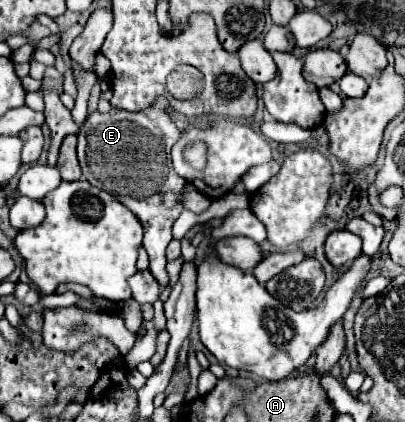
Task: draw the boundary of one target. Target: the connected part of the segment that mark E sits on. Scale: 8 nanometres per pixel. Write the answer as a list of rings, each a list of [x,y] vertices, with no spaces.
[[[158,97],[148,109],[134,113],[116,107],[110,113],[94,111],[78,133],[78,161],[84,179],[98,189],[106,189],[140,219],[144,227],[142,245],[150,257],[150,273],[162,285],[168,285],[164,251],[172,241],[172,223],[178,213],[166,213],[160,201],[166,189],[180,189],[186,183],[174,173],[170,161],[170,149],[180,137],[180,131],[168,117],[168,107],[168,101]]]

